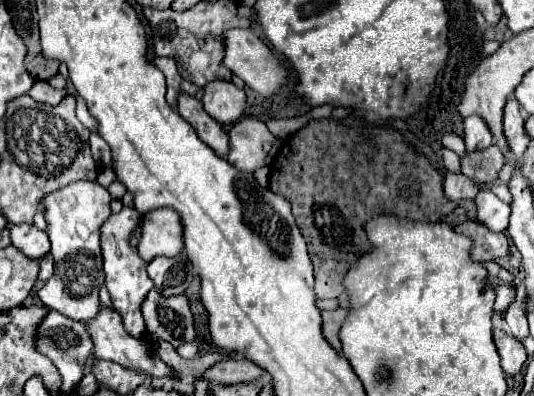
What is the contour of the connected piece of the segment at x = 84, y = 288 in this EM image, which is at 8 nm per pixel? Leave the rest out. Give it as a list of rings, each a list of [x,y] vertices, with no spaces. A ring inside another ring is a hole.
[[[76,181],[68,187],[44,195],[42,215],[48,223],[48,237],[52,243],[54,257],[54,277],[50,277],[38,291],[40,301],[62,315],[76,321],[86,321],[96,317],[100,307],[98,289],[104,285],[102,271],[102,249],[100,249],[100,227],[110,217],[110,193],[96,181]]]

